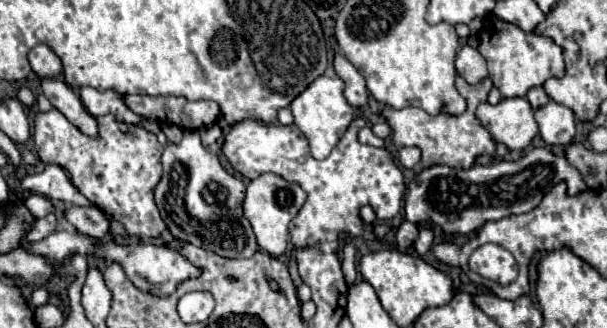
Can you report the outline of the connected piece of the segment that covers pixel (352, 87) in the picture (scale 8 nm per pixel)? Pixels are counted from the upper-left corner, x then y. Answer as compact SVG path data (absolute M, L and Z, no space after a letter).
M335 55L335 73L345 81L345 99L353 105L353 107L365 107L367 105L367 87L365 87L365 79L363 75L343 57L343 55Z

